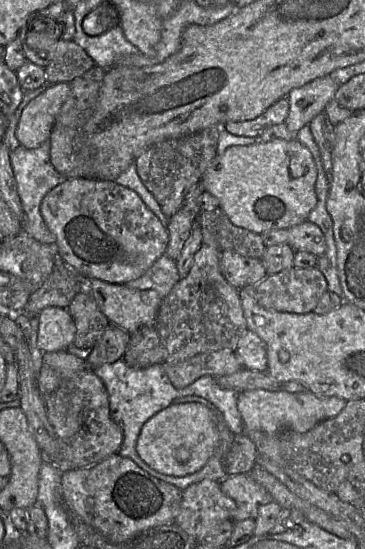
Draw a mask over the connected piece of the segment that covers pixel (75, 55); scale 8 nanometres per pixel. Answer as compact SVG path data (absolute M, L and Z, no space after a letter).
M60 38L53 44L50 62L45 68L47 84L70 83L95 66L95 61L74 40Z

